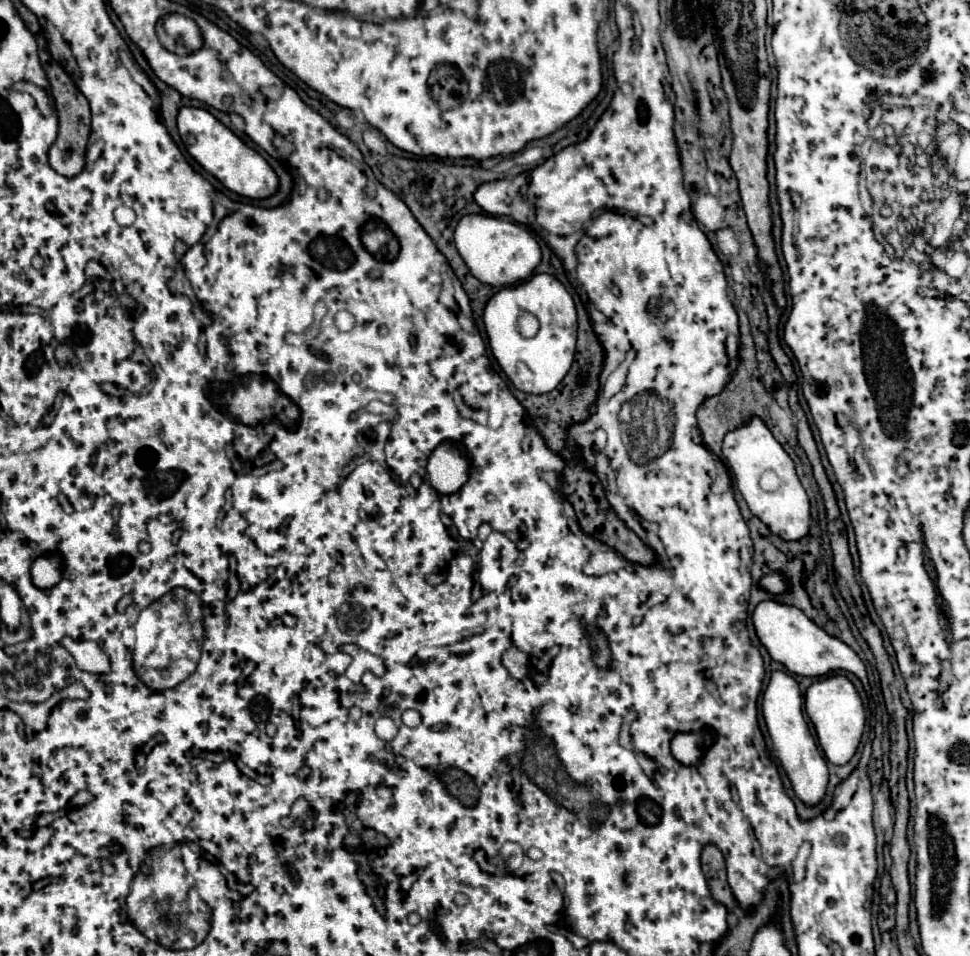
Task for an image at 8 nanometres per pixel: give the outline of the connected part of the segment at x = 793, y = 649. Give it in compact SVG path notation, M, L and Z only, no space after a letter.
M766 600L756 606L752 620L754 620L756 634L758 634L760 642L764 644L764 648L768 650L768 654L776 662L784 664L792 674L820 678L832 670L848 670L848 672L854 672L862 680L865 691L870 694L871 687L866 667L864 662L858 658L858 654L852 648L848 648L842 640L838 640L838 638L826 634L822 628L814 626L814 622L810 622L806 618L806 614L802 614L802 610L798 610L794 606L778 604L776 600Z

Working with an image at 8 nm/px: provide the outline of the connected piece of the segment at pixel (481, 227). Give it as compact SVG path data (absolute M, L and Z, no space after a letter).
M486 214L464 216L454 230L454 242L456 242L458 254L466 262L468 270L480 282L484 282L488 286L498 286L498 288L528 280L534 274L534 270L542 258L538 242L526 228L522 228L514 222L502 220L502 218L486 216Z

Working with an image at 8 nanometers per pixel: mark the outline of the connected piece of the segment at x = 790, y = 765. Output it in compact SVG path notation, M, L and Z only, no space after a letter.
M782 670L772 672L770 682L762 694L761 707L770 738L774 742L774 752L780 758L780 764L792 782L794 794L802 802L806 802L806 806L816 806L826 794L828 768L826 768L826 760L822 758L822 754L808 730L808 724L804 720L802 694L800 694L798 682Z

